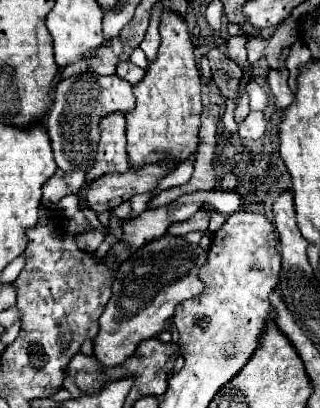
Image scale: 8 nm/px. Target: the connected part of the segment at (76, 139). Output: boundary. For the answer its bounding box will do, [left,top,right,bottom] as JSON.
[47,74,135,170]

